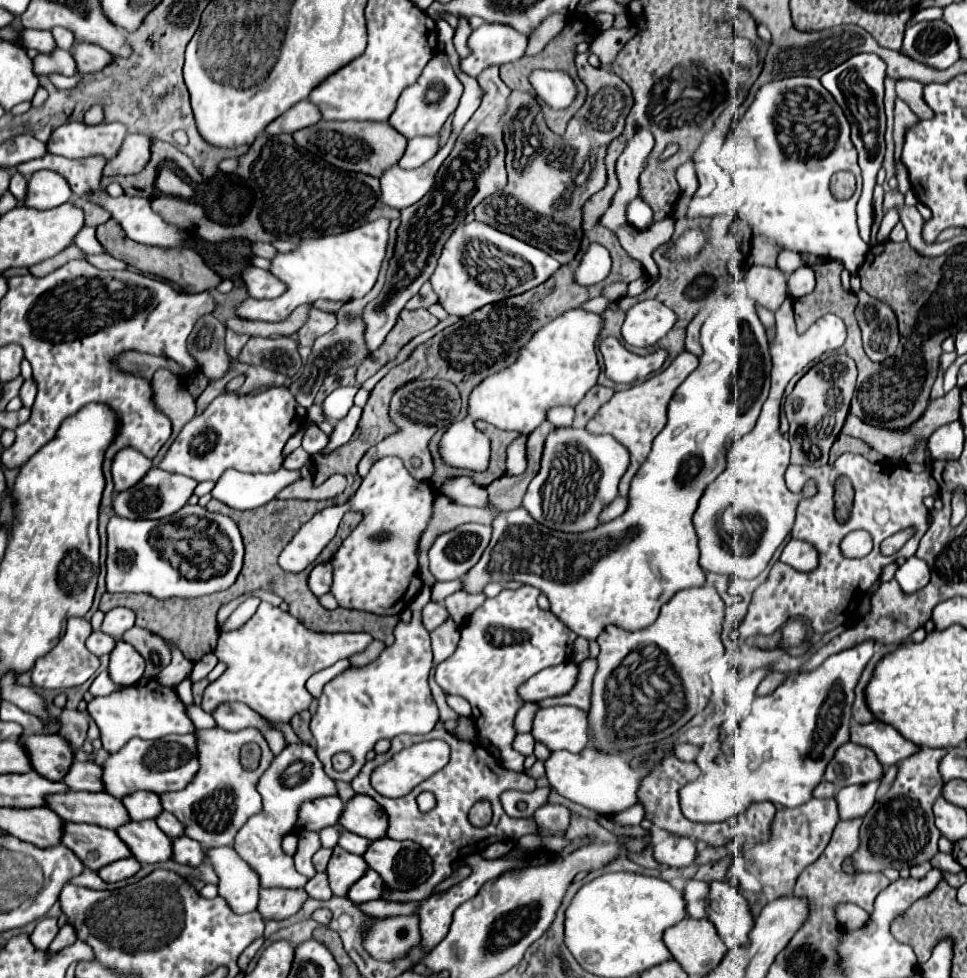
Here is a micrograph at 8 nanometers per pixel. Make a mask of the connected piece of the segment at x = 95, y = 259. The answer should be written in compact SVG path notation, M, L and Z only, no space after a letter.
M87 256L87 262L91 262L95 268L101 270L127 270L129 266L113 256Z

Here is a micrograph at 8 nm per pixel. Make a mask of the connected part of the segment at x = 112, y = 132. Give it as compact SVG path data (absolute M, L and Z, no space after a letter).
M69 122L55 130L49 140L49 152L65 158L103 156L109 162L119 154L125 136L127 128L119 122L101 122L97 126Z

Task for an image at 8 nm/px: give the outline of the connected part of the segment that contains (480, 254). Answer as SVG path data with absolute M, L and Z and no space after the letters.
M471 222L471 224L459 224L455 234L447 240L437 270L431 276L431 284L439 296L439 304L451 316L463 318L485 304L499 302L515 294L523 294L543 284L559 268L561 264L547 252L533 248L509 234L503 234L483 222Z

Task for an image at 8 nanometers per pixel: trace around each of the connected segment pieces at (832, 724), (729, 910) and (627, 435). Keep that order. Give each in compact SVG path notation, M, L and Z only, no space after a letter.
M863 642L851 650L839 652L827 658L819 668L811 672L787 672L781 686L767 694L757 696L739 724L739 732L721 738L721 750L717 754L719 770L701 774L697 780L681 788L681 810L685 818L693 822L722 822L727 818L743 814L751 804L771 802L785 808L795 808L805 804L815 786L823 780L825 768L831 762L835 750L849 742L851 738L851 706L855 696L855 686L873 656L873 642Z
M711 882L707 912L709 920L715 924L719 936L729 948L749 946L749 934L755 918L751 916L749 902L737 888L729 882Z
M681 352L671 364L667 370L663 370L661 374L657 376L651 376L649 380L641 382L641 384L635 384L633 388L629 390L623 390L623 392L615 392L615 396L601 406L601 410L587 422L587 432L591 434L613 434L619 442L623 442L627 446L627 450L631 452L631 466L627 470L627 474L621 478L621 484L619 484L619 496L627 498L629 494L629 486L631 486L631 480L635 476L635 472L641 468L641 464L647 460L649 452L651 452L651 446L653 446L653 440L655 436L663 430L665 422L667 422L667 404L669 400L673 398L675 390L683 384L683 380L697 368L699 364L699 358L691 352Z

